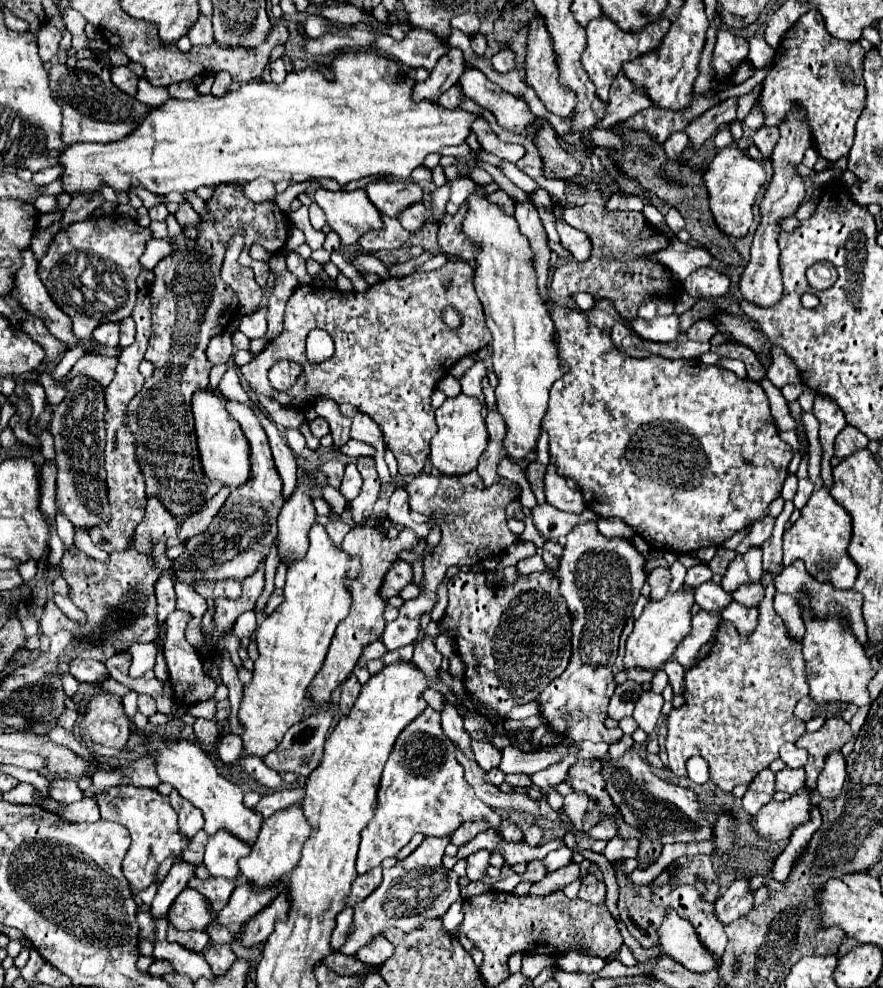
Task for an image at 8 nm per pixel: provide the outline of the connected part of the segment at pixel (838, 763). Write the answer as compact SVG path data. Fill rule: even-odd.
M833 751L831 755L827 755L823 771L819 773L817 793L823 799L835 797L841 793L843 783L845 783L845 757L841 755L841 751Z

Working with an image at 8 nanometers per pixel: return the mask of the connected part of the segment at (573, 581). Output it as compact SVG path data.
M585 523L575 527L575 531L567 533L567 543L563 547L563 555L559 561L559 593L565 597L567 607L573 617L573 655L571 663L559 675L559 679L551 681L547 689L539 693L539 699L535 703L539 705L537 717L549 727L551 733L559 737L567 737L571 733L571 739L581 741L605 741L609 745L618 743L623 737L619 728L607 729L605 727L605 715L607 715L607 703L613 695L617 683L613 677L613 661L617 659L617 647L619 647L619 635L625 627L625 621L631 617L631 611L635 607L635 601L639 599L639 589L643 587L647 573L645 573L647 557L635 549L635 545L629 539L609 539L599 533L595 523Z

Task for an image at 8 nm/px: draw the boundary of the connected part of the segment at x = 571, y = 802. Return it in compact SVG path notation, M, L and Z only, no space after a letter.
M569 793L565 797L563 811L569 815L569 819L573 821L577 831L581 831L581 827L583 827L583 815L587 813L587 803L589 803L587 793Z

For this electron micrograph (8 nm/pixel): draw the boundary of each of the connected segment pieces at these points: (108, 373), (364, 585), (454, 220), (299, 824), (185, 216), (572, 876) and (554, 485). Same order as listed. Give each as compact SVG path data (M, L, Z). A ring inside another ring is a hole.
M89 355L89 357L81 357L65 379L71 379L71 377L83 373L83 375L99 381L103 387L107 387L115 375L115 367L117 367L117 357Z
M367 525L367 527L355 527L347 533L347 537L343 539L343 549L351 555L359 555L361 557L361 569L359 569L359 575L357 579L353 581L351 585L351 597L353 597L353 603L351 603L351 611L347 615L347 619L343 619L343 623L339 623L337 631L335 631L335 637L331 641L331 647L329 647L329 653L325 657L325 663L323 667L319 669L319 673L315 675L315 679L311 681L311 697L315 701L317 707L325 707L329 703L329 697L331 697L331 691L349 677L349 673L353 671L357 659L361 657L363 649L375 641L375 639L381 639L383 635L383 627L387 625L383 613L385 613L385 607L387 607L387 601L381 597L381 585L383 585L383 579L389 571L389 567L399 561L399 553L405 551L405 549L411 549L419 543L421 539L415 535L413 529L403 529L399 531L399 535L395 539L389 539L383 531L381 525Z
M463 203L455 215L443 215L439 223L439 245L447 255L459 257L463 261L473 261L479 253L479 245L471 243L471 239L467 239L461 229L461 219L467 215L467 211L469 207L467 203Z
M293 805L289 809L277 811L275 815L271 815L269 819L263 821L259 837L257 837L255 847L251 849L251 853L247 857L239 859L239 871L241 871L241 875L257 891L261 891L265 887L275 887L297 865L297 861L301 857L303 841L307 839L309 833L311 833L311 827L309 827L309 823L307 823L301 807Z
M183 203L175 217L177 217L177 223L179 223L183 229L189 229L189 227L199 225L199 213L195 213L189 203Z
M575 862L569 863L554 872L548 873L541 881L533 883L529 895L545 896L579 879L580 868Z
M553 463L549 465L549 469L545 473L545 495L547 495L547 503L561 511L571 511L571 513L585 511L585 501L583 501L581 491L569 489L565 479L561 475L557 475Z

